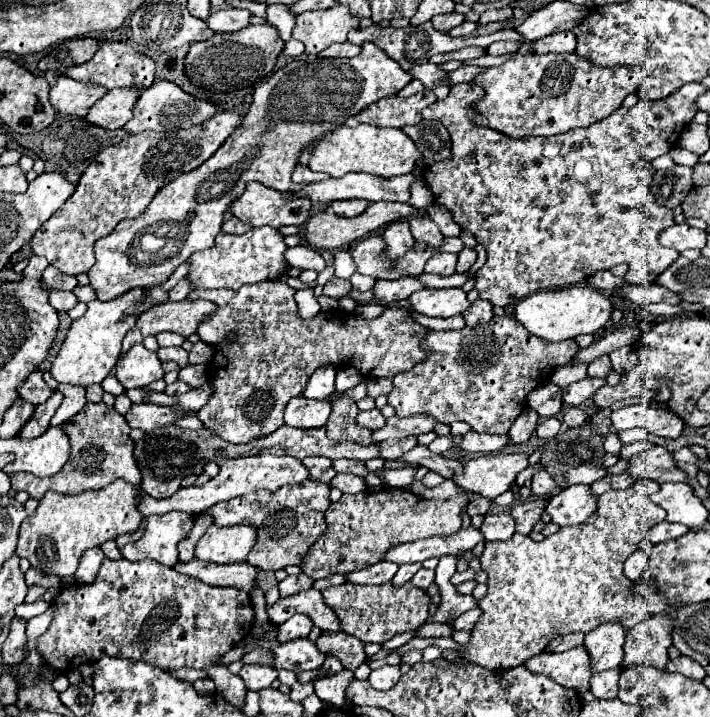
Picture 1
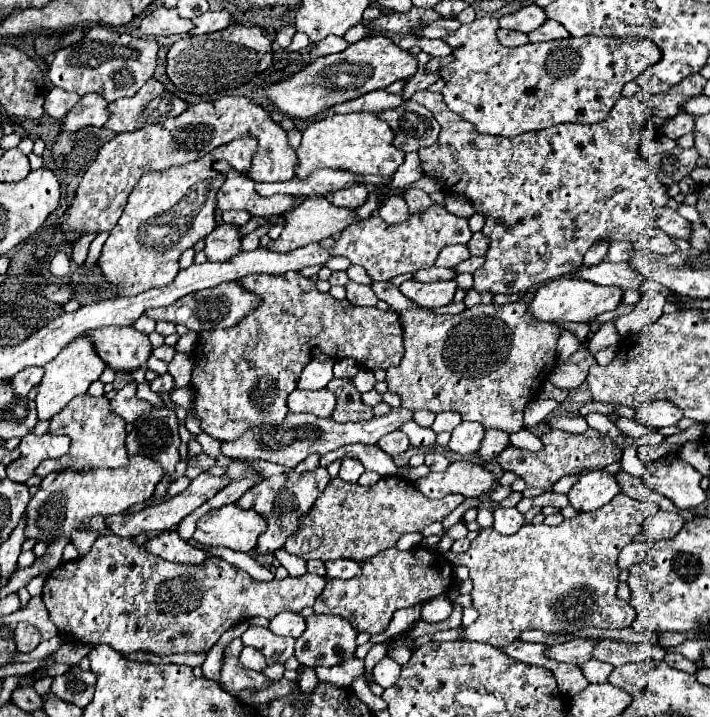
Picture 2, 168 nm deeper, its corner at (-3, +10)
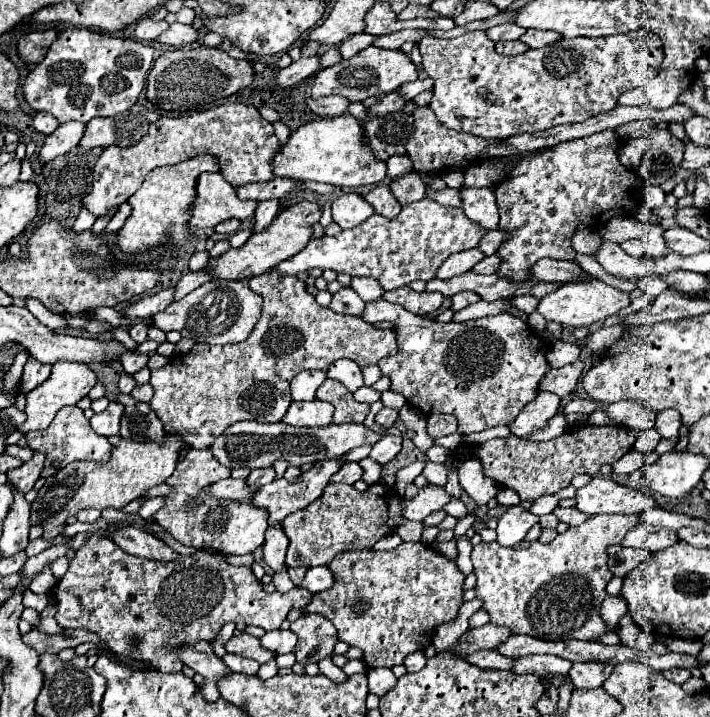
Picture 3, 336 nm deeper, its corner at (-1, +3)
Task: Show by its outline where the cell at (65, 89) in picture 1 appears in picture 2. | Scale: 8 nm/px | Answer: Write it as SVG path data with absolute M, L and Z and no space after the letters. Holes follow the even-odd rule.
M52 88L46 96L46 102L44 102L44 112L50 116L50 118L64 118L68 114L68 110L80 100L78 94L72 94L72 92L64 92L64 90L56 90Z

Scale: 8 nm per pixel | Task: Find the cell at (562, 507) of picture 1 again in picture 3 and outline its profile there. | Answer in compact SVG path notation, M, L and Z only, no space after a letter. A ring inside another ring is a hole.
M594 477L588 485L576 491L576 509L594 515L594 513L642 513L652 509L652 493L642 493L632 487L614 483L608 477Z

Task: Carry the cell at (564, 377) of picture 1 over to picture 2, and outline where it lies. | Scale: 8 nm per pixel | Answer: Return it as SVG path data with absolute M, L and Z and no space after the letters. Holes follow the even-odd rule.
M564 330L560 334L560 340L558 340L558 362L566 360L570 354L574 354L578 348L582 346L582 342L570 332L570 330Z

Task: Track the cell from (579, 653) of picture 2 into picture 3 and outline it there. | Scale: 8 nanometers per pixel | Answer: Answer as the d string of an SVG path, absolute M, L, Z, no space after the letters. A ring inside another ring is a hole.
M534 655L534 657L520 657L514 665L514 673L534 673L538 677L546 675L568 675L570 661L564 657L554 655Z

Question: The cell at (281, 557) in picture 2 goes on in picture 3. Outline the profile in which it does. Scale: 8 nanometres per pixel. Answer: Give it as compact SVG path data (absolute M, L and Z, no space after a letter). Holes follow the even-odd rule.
M280 525L268 527L268 531L266 531L266 541L264 541L262 549L264 549L264 561L266 561L266 565L268 565L274 573L288 569L288 565L284 563L286 547L288 547L288 537L284 535L282 527L280 527Z

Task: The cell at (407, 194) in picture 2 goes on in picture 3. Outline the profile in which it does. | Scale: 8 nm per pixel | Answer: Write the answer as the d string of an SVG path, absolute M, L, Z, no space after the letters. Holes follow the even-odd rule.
M412 171L408 175L394 179L390 183L390 191L394 193L394 197L400 205L410 205L410 203L416 203L426 197L426 183L420 173Z

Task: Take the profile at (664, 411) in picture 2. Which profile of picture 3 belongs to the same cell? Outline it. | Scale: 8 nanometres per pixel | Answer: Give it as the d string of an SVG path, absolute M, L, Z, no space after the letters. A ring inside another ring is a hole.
M666 409L660 411L656 417L656 429L662 437L678 437L678 429L680 429L680 413L674 409Z

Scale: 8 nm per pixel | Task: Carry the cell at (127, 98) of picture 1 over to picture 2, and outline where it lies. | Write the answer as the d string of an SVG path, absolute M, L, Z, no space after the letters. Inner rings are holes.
M86 94L64 116L60 130L78 132L86 126L104 126L106 120L108 120L108 102L100 102L100 98L96 98L96 94Z

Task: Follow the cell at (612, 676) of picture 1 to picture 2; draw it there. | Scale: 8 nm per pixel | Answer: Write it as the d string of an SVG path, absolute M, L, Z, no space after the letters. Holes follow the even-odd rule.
M590 660L590 662L580 664L580 670L588 682L600 684L600 682L608 680L608 674L614 670L614 666L608 666L606 662L600 662L600 660Z

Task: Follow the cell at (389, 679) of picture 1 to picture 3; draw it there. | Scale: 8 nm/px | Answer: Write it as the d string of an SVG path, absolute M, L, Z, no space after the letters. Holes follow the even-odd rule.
M368 669L366 677L368 677L370 693L374 693L378 697L382 697L384 693L388 693L390 689L396 687L396 677L390 669Z

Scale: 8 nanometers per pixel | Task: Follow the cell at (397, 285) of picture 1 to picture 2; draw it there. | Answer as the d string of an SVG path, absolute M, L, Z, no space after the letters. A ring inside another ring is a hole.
M438 266L424 268L414 274L414 280L418 282L438 282L438 280L454 280L454 278L456 278L456 272L452 268L438 268Z

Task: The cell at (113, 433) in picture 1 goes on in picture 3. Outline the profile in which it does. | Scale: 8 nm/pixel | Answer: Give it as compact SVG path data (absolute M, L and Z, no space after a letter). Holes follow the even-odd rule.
M76 405L74 407L62 407L48 429L44 429L44 431L30 431L26 435L26 439L28 439L28 445L30 445L32 451L46 453L46 463L44 463L42 477L54 475L56 471L60 471L62 467L66 467L72 461L106 463L110 459L110 453L112 453L110 441L106 437L94 433L94 429L90 427L90 421L86 419L84 411L80 407L76 407Z

